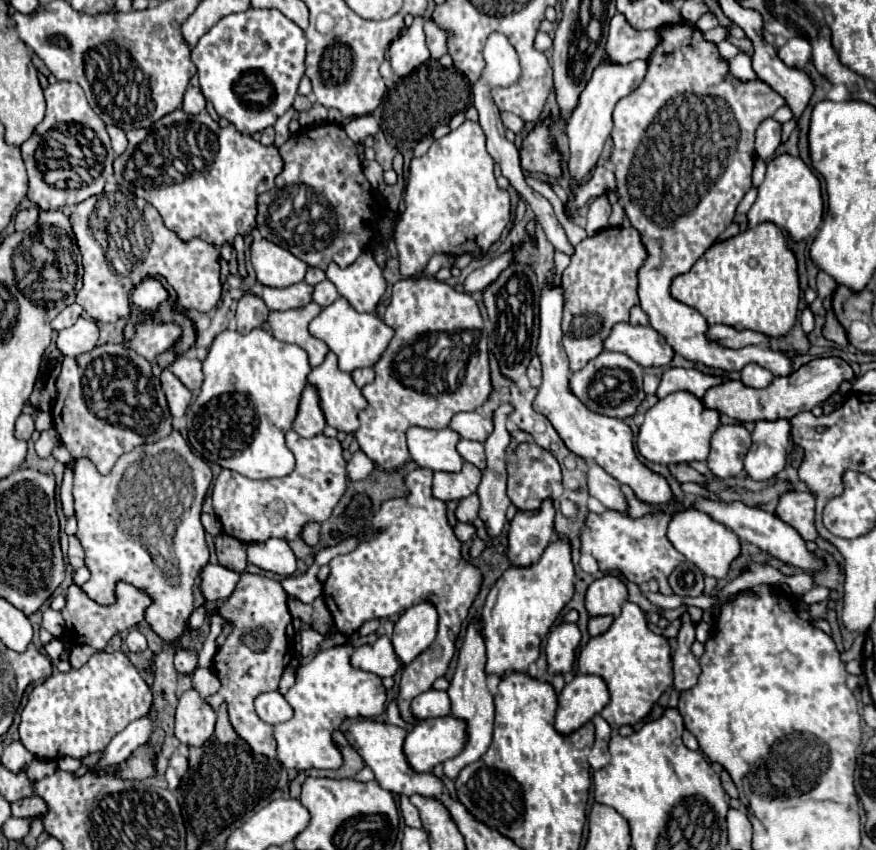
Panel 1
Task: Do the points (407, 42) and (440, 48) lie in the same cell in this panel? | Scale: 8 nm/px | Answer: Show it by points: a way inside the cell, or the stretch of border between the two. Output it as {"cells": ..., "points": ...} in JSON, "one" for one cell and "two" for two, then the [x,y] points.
{"cells":"two","points":[[426,20],[423,26],[423,30],[425,33],[426,45],[428,46],[428,49],[431,53],[431,58]]}

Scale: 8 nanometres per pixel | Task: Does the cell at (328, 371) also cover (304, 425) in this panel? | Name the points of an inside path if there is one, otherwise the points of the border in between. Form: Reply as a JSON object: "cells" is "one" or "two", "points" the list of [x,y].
{"cells":"two","points":[[308,384],[315,385],[316,389],[318,389],[318,395],[320,396],[320,405],[322,406],[324,417],[326,418],[327,426]]}

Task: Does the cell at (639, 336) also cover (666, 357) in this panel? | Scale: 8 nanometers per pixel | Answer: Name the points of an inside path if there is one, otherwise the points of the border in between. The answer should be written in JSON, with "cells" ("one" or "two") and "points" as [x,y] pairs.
{"cells":"one","points":[[648,352]]}

